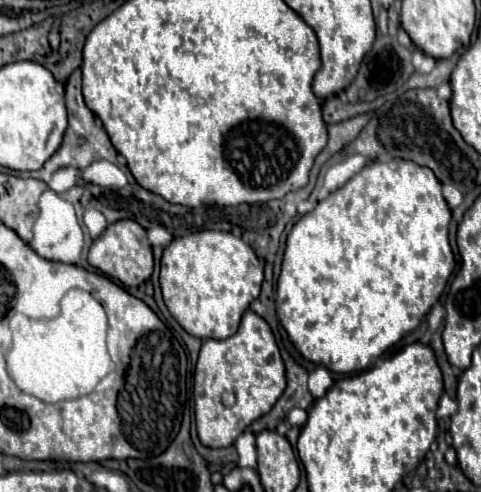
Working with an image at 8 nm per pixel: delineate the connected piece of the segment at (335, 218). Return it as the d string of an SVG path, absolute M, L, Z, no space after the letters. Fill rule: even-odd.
M377 161L371 163L369 167L361 169L353 179L349 179L341 189L333 191L325 201L319 201L319 205L303 215L287 235L287 247L285 247L285 257L283 257L283 269L279 275L277 283L277 315L283 327L287 329L291 341L299 349L299 353L319 365L325 365L331 371L337 373L351 373L351 371L363 371L369 367L385 349L395 345L405 333L413 331L419 327L421 319L429 313L431 305L439 299L443 293L449 275L453 273L455 267L455 257L449 245L449 221L451 221L451 211L441 195L441 183L429 171L427 167L421 167L417 163L409 161Z

